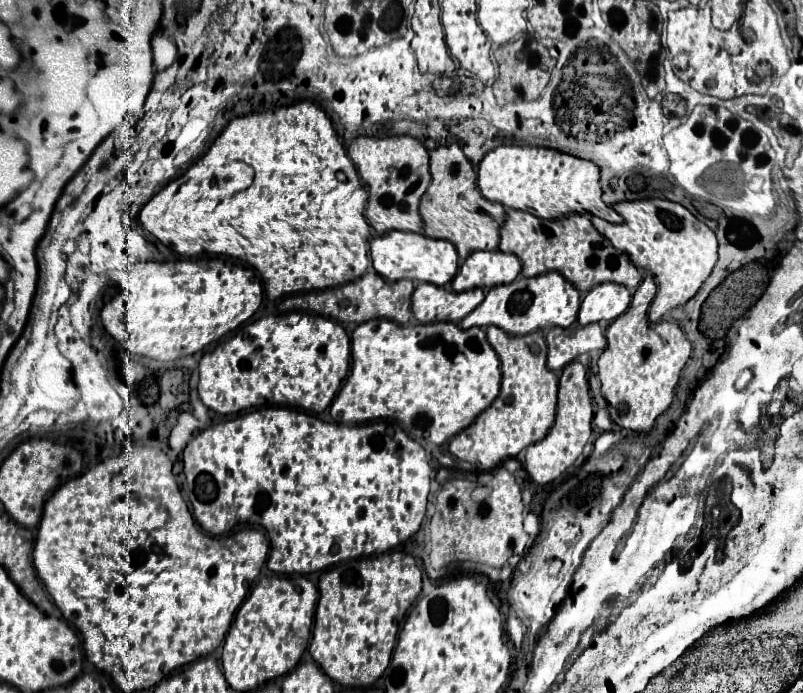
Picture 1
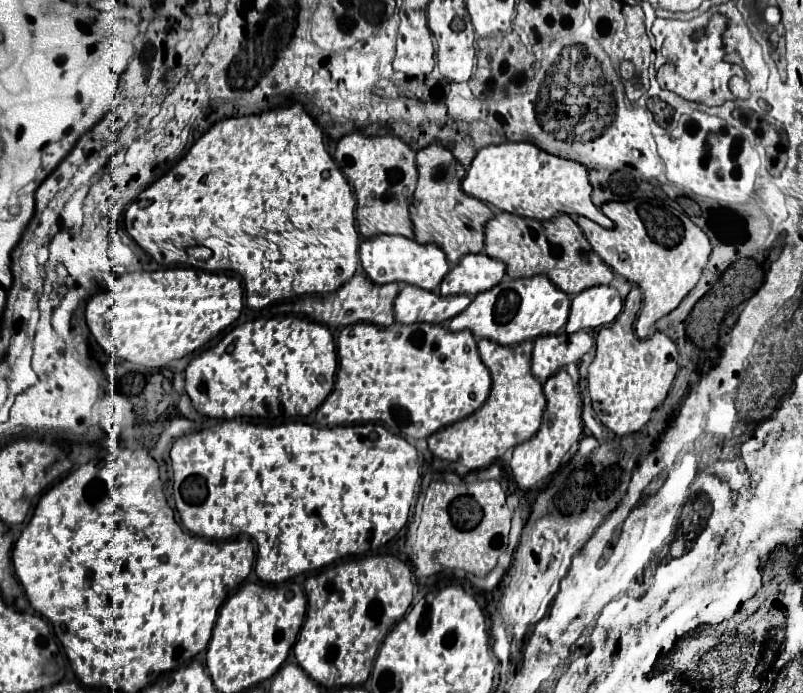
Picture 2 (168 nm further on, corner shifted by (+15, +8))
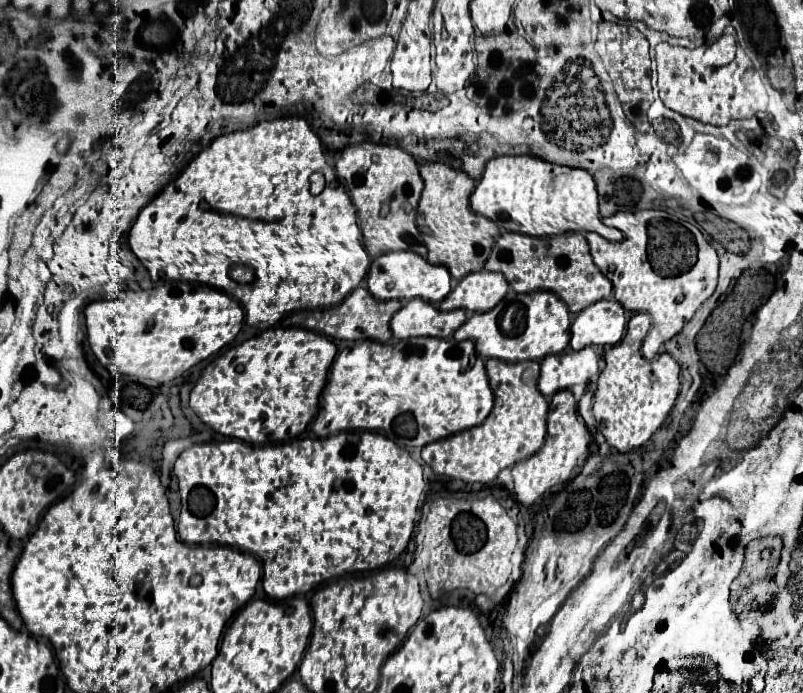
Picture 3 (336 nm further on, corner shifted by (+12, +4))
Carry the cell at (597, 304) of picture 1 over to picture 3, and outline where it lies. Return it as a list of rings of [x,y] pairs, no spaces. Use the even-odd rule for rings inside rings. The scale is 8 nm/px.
[[[602,299],[576,313],[572,321],[570,347],[586,345],[616,345],[624,335],[626,311],[614,299]]]

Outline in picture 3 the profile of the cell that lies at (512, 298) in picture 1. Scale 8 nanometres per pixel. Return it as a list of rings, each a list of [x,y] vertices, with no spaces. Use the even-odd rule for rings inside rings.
[[[508,291],[504,301],[490,309],[490,313],[472,313],[460,329],[454,333],[456,341],[472,339],[476,349],[484,357],[496,357],[502,361],[540,361],[546,355],[562,353],[570,341],[570,313],[566,303],[550,291],[516,293]]]

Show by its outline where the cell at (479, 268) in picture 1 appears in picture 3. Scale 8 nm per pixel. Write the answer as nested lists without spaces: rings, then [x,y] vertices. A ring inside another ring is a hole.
[[[482,269],[480,273],[466,275],[452,293],[440,303],[442,311],[466,309],[466,311],[488,311],[508,291],[508,281],[502,273]]]

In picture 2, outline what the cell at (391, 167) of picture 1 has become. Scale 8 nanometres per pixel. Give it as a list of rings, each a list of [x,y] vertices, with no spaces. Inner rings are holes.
[[[349,133],[341,137],[335,147],[333,159],[341,167],[347,183],[353,187],[357,201],[355,221],[361,237],[375,235],[403,235],[413,239],[413,225],[409,217],[409,205],[417,185],[415,153],[399,137],[367,137],[361,133]]]

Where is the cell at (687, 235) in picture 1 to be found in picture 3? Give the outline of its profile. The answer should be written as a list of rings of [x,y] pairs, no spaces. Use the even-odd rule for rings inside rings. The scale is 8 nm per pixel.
[[[646,209],[646,211],[636,211],[636,213],[628,213],[628,211],[620,211],[614,213],[612,217],[606,217],[604,223],[608,227],[616,227],[624,233],[624,239],[620,243],[608,241],[596,233],[588,233],[588,245],[590,245],[590,253],[594,263],[598,265],[598,269],[612,281],[614,285],[614,297],[616,301],[620,301],[620,305],[628,311],[644,311],[652,317],[652,325],[650,325],[650,333],[646,335],[644,343],[642,343],[642,355],[646,359],[652,359],[660,345],[668,339],[672,339],[686,321],[692,319],[694,311],[714,293],[716,289],[716,279],[718,279],[718,255],[716,249],[704,239],[704,235],[700,233],[700,229],[688,221],[670,221],[664,217],[664,213],[658,213],[654,209]],[[648,247],[658,251],[654,253],[654,261],[656,265],[652,265],[650,261],[650,253]]]

